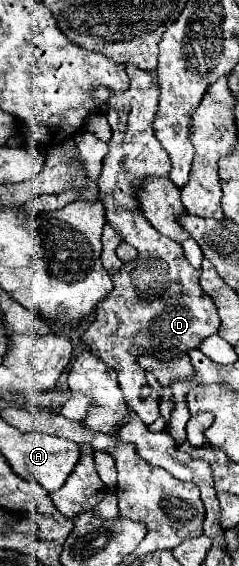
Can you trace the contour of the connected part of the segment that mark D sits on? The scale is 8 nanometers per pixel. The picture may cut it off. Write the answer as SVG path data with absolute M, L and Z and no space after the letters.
M125 64L125 72L129 76L129 88L121 94L113 94L107 104L109 108L107 120L113 130L113 138L109 140L109 152L103 158L103 172L97 182L99 182L99 202L105 208L107 224L119 234L123 244L133 246L139 254L135 260L123 262L117 272L109 274L113 282L113 292L95 310L95 320L81 334L81 342L91 352L95 352L107 366L115 368L119 386L123 394L127 394L127 406L149 426L159 416L159 400L155 394L149 394L147 398L141 396L141 388L145 386L147 380L145 380L145 370L139 368L135 356L139 356L139 352L151 352L151 356L163 356L163 360L167 360L167 356L171 356L175 348L179 348L179 352L197 348L207 336L217 332L219 316L213 300L199 288L199 270L189 266L189 262L183 256L181 244L175 244L173 240L167 240L167 236L155 232L155 228L151 228L151 224L147 224L147 220L139 216L139 208L135 208L137 180L143 176L167 176L171 170L171 160L153 134L153 120L157 116L159 90L161 90L157 72L155 70L147 72L131 64Z

